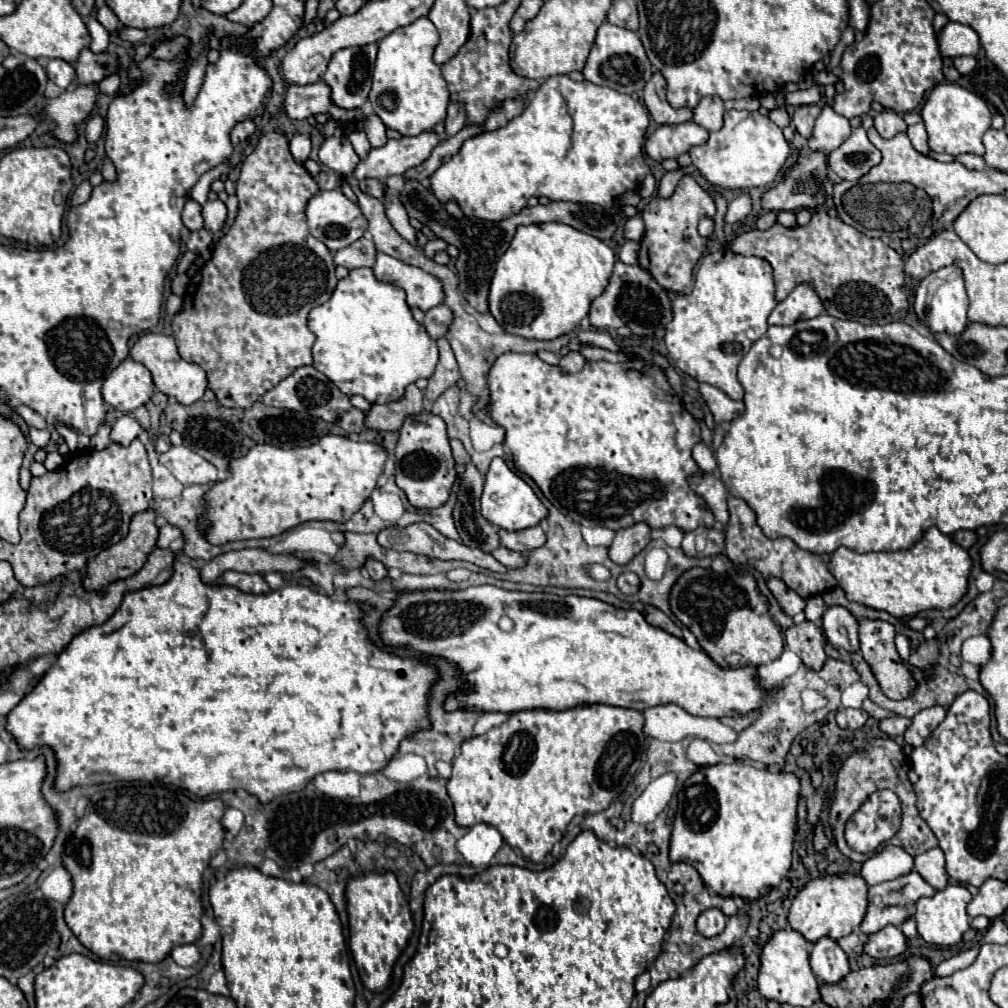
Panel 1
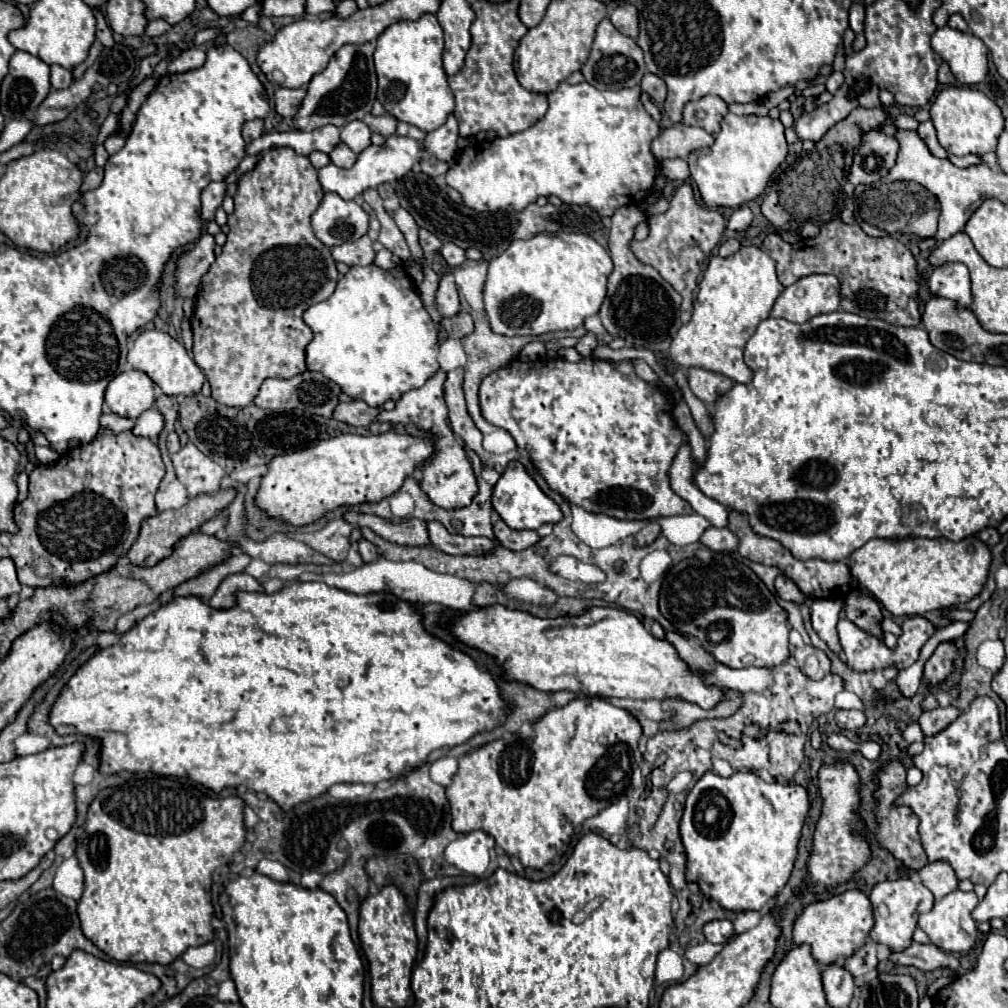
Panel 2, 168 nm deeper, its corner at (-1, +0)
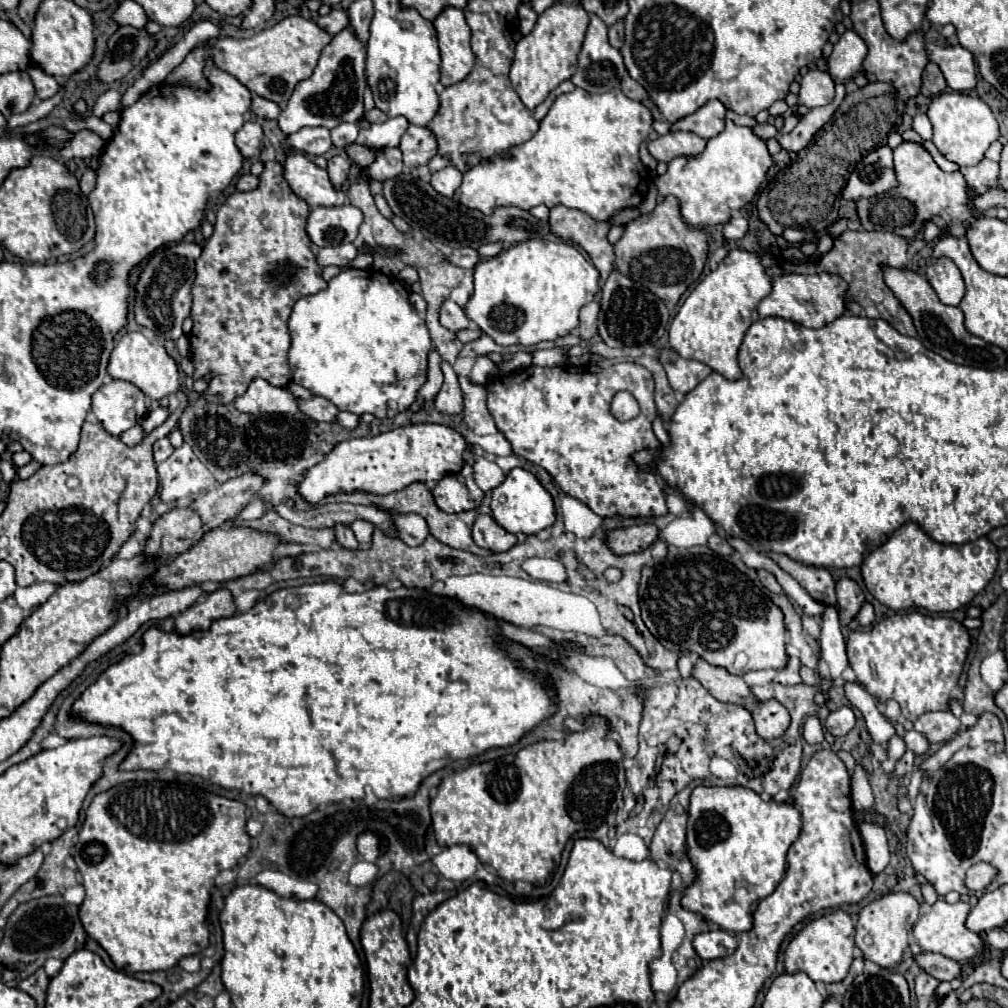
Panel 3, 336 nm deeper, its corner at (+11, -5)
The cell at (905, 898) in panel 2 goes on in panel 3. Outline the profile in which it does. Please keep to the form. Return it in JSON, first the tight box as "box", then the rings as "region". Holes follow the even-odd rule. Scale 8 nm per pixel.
{"box":[856,892,920,968],"region":[[[892,892],[868,902],[858,914],[856,946],[862,950],[866,960],[872,960],[882,968],[890,968],[898,964],[902,952],[908,948],[908,932],[918,920],[918,914],[920,914],[920,904],[908,892]]]}

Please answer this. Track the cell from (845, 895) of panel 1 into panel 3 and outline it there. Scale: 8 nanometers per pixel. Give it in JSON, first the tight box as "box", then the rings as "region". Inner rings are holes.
{"box":[784,910,854,982],"region":[[[834,910],[826,916],[808,922],[788,944],[784,952],[784,966],[788,972],[806,972],[812,980],[838,982],[848,974],[854,960],[854,924],[848,912]]]}

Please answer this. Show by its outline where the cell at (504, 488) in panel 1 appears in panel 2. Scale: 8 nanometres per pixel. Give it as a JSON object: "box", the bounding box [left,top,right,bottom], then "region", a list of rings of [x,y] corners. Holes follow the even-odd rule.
{"box":[492,461,562,529],"region":[[[512,461],[502,473],[500,481],[494,485],[492,505],[510,529],[538,529],[544,523],[558,523],[562,519],[560,507],[538,487],[520,461]]]}

